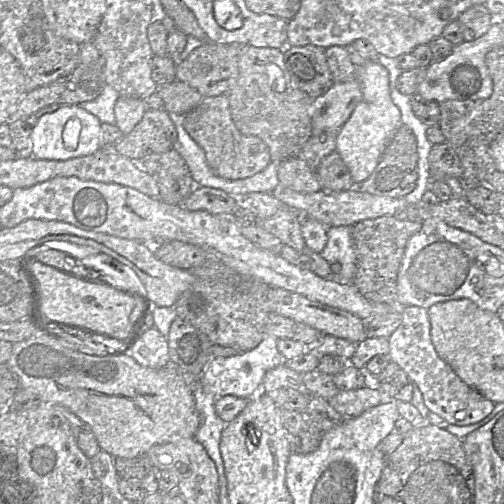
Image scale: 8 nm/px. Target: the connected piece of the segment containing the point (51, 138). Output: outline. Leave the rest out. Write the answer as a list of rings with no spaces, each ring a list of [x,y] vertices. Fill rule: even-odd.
[[[61,105],[56,111],[43,115],[32,127],[29,153],[42,160],[68,160],[91,155],[105,147],[101,124],[96,116],[78,105]]]

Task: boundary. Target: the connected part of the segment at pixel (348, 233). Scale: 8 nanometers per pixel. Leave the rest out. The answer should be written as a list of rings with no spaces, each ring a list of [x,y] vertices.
[[[352,226],[327,227],[327,244],[321,256],[329,263],[341,264],[344,279],[342,284],[352,283],[356,272],[356,253],[352,242]]]

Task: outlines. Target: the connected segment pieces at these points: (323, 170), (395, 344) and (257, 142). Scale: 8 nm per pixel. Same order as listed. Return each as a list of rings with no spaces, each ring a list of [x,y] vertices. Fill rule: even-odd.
[[[337,151],[322,160],[316,169],[316,176],[323,190],[346,191],[354,186],[351,173]]]
[[[418,306],[401,308],[401,323],[388,337],[390,361],[399,365],[419,388],[429,411],[438,414],[445,423],[464,426],[478,422],[490,414],[493,402],[464,383],[442,360],[432,344],[428,311]]]
[[[228,94],[204,97],[200,104],[182,117],[188,134],[205,151],[206,160],[213,172],[225,179],[251,177],[263,171],[272,161],[268,146],[258,137],[247,136],[235,126]]]

